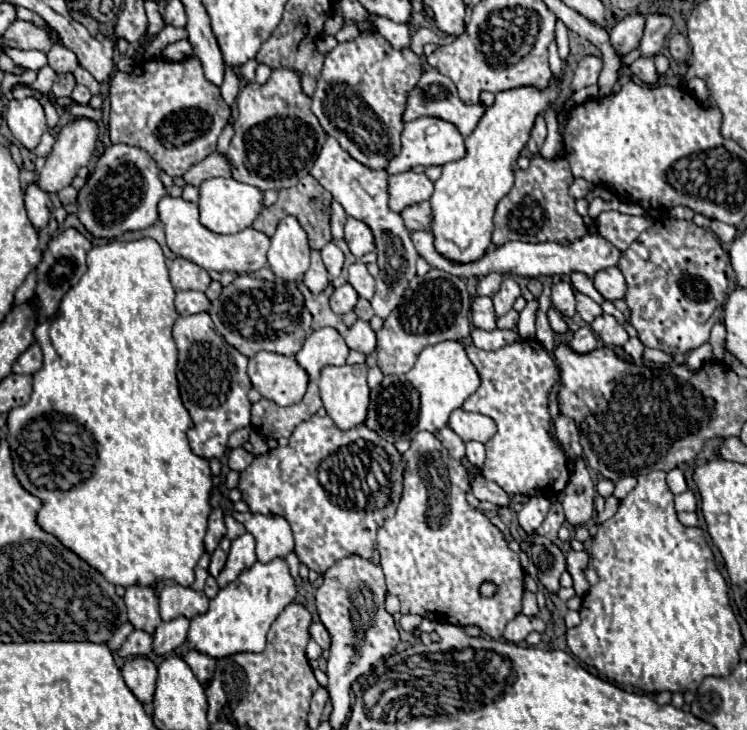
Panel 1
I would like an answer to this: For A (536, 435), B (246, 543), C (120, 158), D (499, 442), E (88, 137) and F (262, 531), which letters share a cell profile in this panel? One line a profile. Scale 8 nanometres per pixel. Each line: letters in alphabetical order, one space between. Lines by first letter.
A D
B
C
E
F

